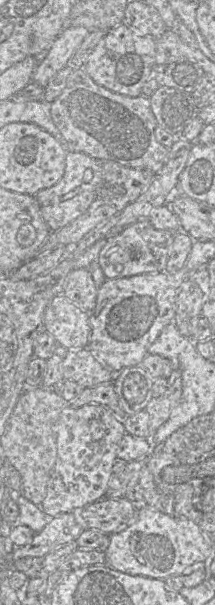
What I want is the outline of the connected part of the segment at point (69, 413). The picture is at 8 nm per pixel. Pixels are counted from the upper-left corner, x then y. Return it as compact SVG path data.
M104 405L67 406L63 409L57 423L57 460L48 482L46 497L39 505L49 518L106 497L118 445L126 433L124 424Z

